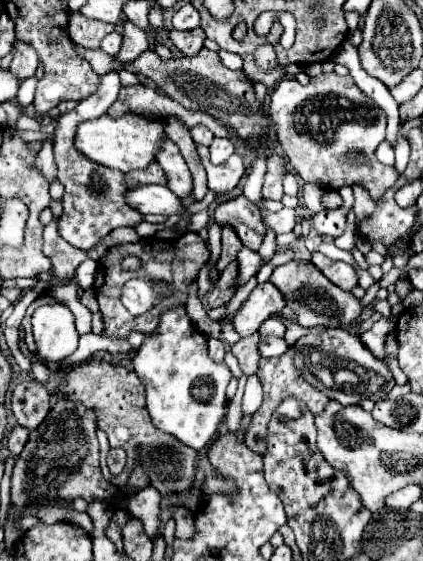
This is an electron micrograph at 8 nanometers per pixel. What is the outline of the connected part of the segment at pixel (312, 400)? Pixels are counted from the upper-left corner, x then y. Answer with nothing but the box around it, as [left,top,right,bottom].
[246,349,328,455]

